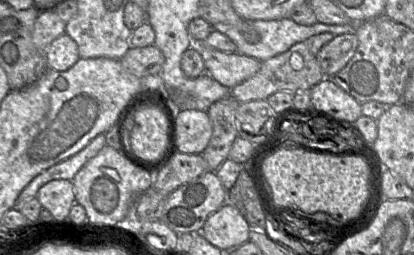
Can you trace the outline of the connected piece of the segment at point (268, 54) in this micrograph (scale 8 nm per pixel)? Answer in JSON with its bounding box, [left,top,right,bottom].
[213,18,358,61]

